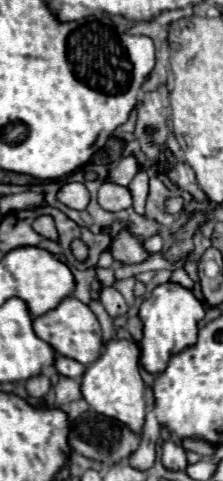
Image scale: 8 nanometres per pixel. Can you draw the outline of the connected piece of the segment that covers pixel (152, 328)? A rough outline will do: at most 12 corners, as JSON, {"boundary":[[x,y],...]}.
{"boundary":[[174,282],[140,306],[140,364],[164,372],[196,344],[204,304]]}

